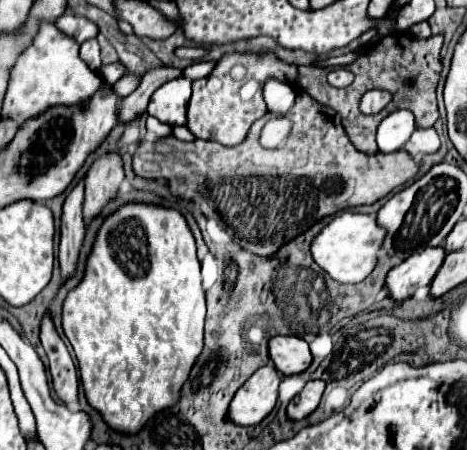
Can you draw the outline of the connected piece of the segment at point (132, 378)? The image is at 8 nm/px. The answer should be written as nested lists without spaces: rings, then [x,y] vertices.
[[[124,203],[120,209],[104,217],[104,223],[100,225],[94,245],[86,259],[84,277],[80,283],[68,291],[64,305],[62,305],[62,329],[68,337],[68,341],[74,347],[78,365],[80,365],[80,379],[84,385],[84,393],[88,397],[88,403],[102,413],[106,423],[112,429],[118,429],[122,433],[136,433],[140,427],[160,409],[166,409],[178,401],[180,389],[184,381],[190,375],[190,369],[196,361],[196,357],[202,351],[202,337],[204,337],[204,317],[206,317],[206,293],[202,287],[202,275],[200,275],[200,261],[196,257],[196,241],[194,235],[186,223],[186,217],[178,209],[166,209],[152,203]]]

